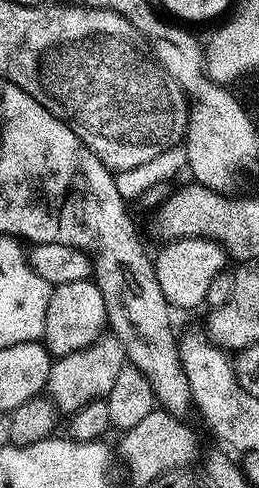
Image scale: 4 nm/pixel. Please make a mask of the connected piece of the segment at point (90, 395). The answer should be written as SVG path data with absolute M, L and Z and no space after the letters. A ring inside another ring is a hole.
M104 333L85 349L77 349L77 353L60 355L52 362L45 388L46 394L60 412L76 411L81 409L81 405L88 404L93 399L107 397L113 389L114 381L120 376L122 367L127 364L127 354L119 338L116 335ZM78 391L80 395L75 396Z

